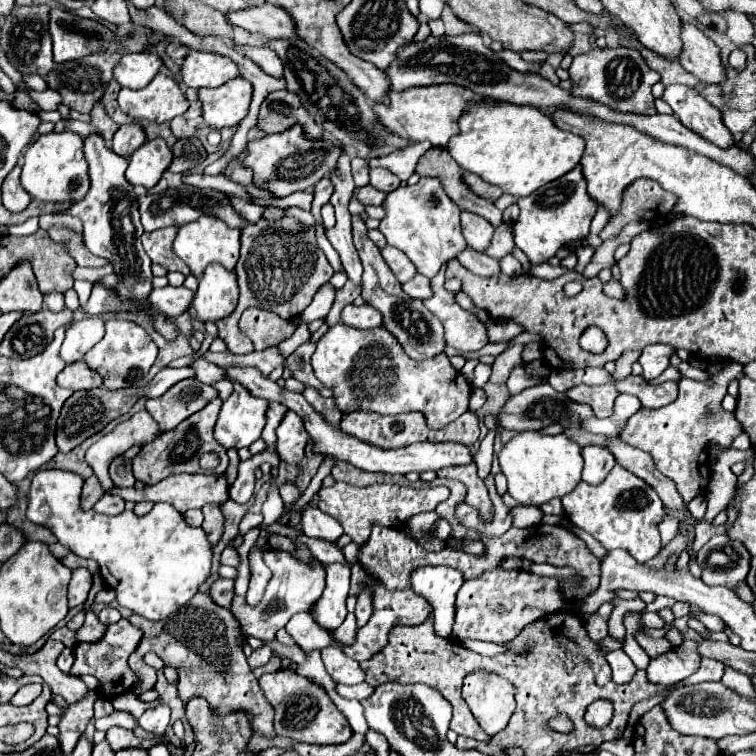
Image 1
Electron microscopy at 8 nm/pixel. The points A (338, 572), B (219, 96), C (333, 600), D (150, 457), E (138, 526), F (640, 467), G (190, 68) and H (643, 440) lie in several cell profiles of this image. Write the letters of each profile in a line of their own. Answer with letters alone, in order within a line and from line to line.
A C
B
D
E
F
G
H

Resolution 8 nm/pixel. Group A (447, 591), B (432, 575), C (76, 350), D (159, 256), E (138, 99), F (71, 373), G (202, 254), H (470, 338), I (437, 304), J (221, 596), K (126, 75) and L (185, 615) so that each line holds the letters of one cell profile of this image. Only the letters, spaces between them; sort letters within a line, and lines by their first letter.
A B
C
D
E
F
G
H I
J
K
L

